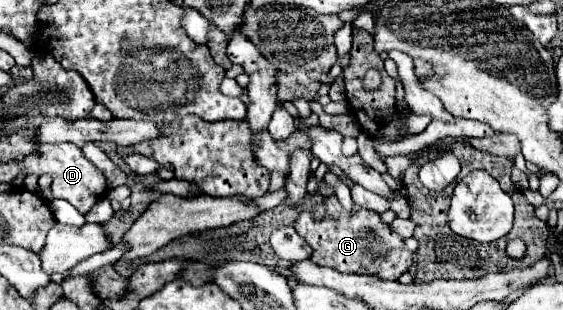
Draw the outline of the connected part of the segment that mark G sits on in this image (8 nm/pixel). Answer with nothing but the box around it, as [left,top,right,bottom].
[294,195,414,279]

